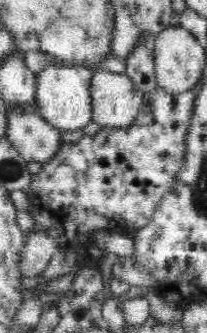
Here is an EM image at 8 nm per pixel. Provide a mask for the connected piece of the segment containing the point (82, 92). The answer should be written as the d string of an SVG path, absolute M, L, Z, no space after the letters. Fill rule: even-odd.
M48 65L37 75L35 105L37 112L62 133L82 129L93 121L90 82L93 70L79 65Z

